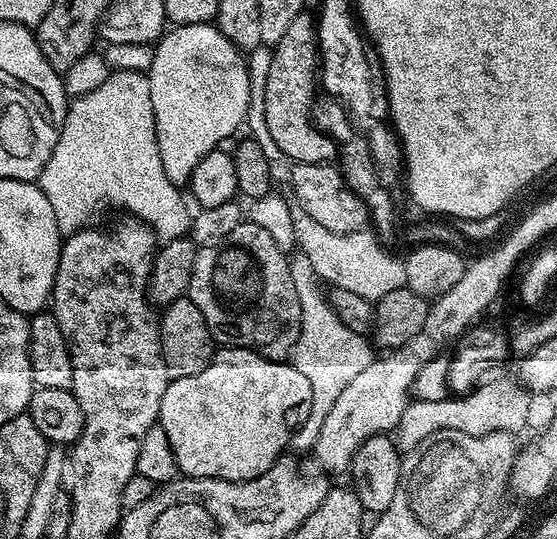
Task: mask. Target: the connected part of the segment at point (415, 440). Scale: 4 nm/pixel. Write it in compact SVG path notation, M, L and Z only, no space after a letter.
M508 377L494 381L494 383L477 386L466 394L453 397L440 401L411 400L408 407L404 409L396 430L396 441L403 452L410 452L428 435L442 429L463 430L466 434L477 437L496 432L516 435L528 421L530 400L532 400L529 392L519 382L514 383Z

